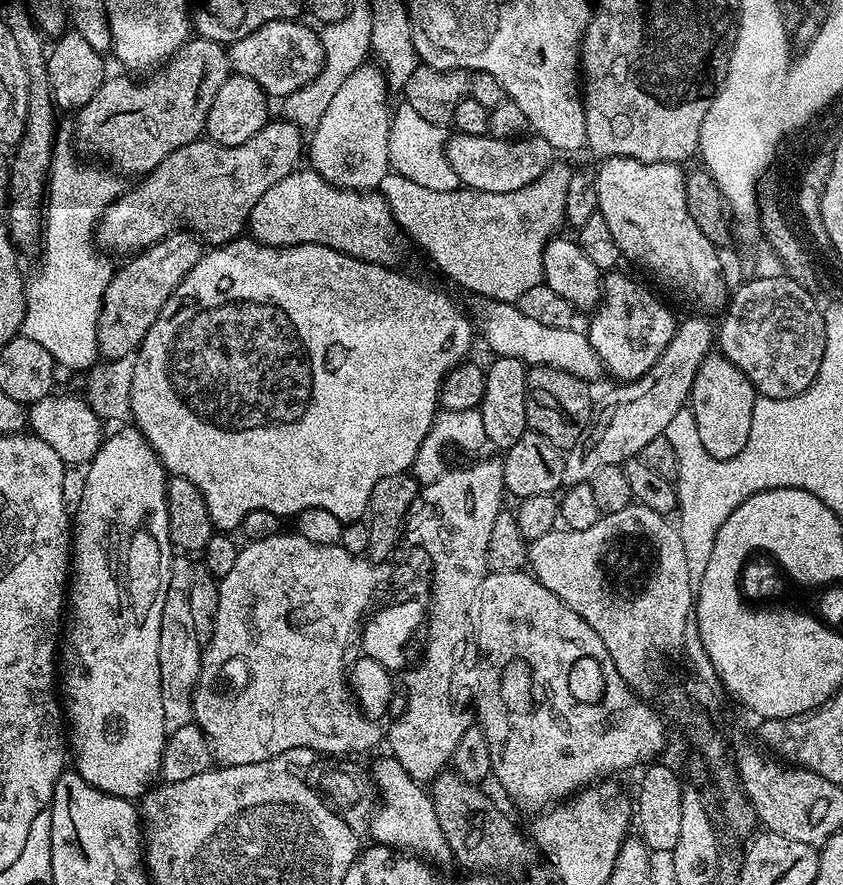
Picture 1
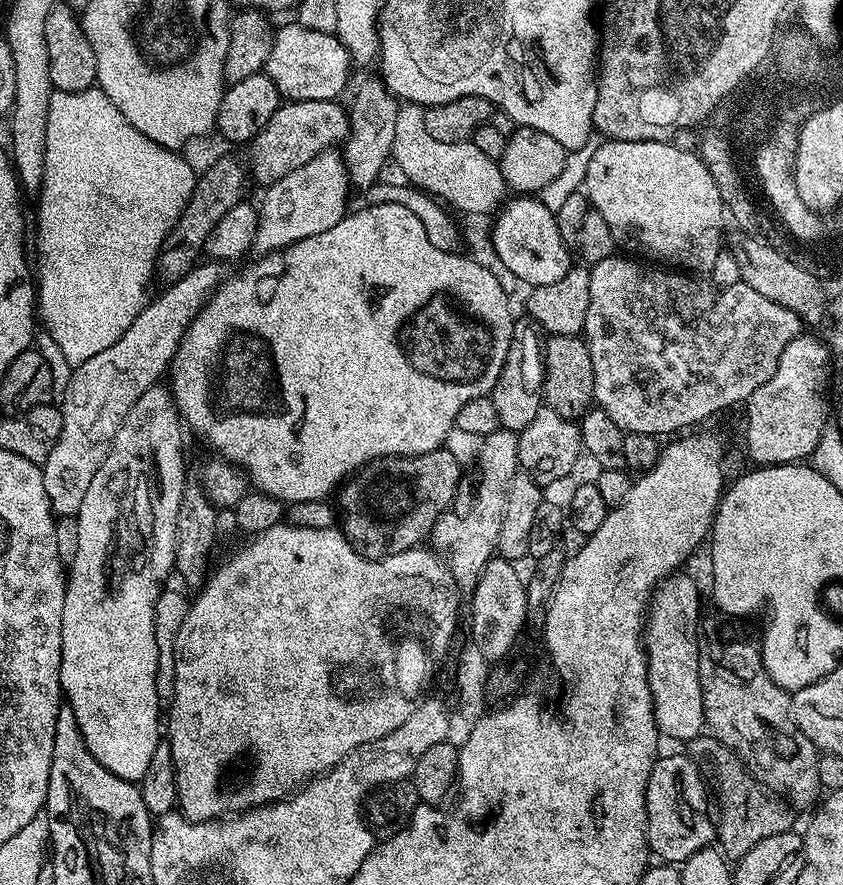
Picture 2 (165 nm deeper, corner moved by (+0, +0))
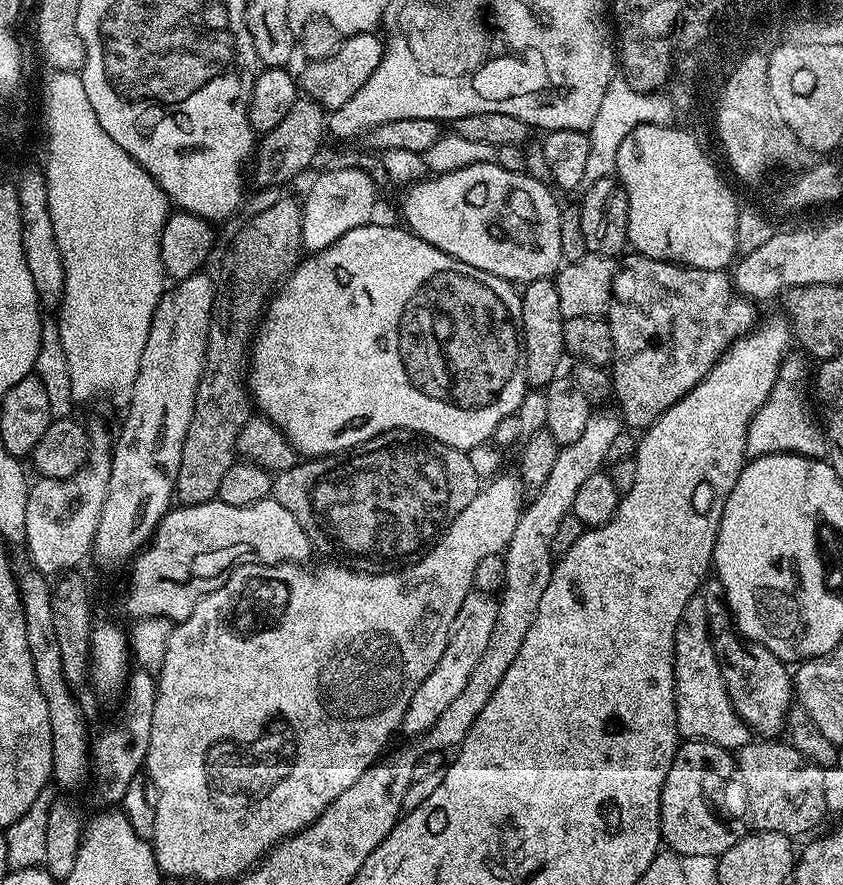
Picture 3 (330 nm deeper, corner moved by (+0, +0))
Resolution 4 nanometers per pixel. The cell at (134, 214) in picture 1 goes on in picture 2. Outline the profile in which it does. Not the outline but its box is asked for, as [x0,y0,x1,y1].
[250,100,349,186]

